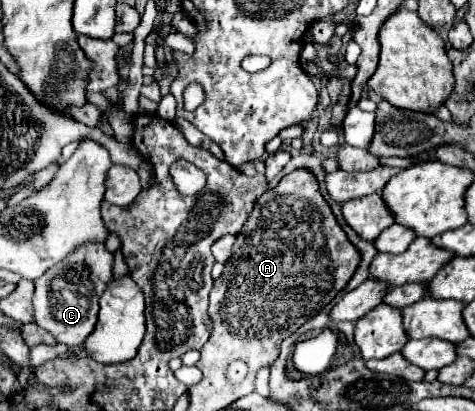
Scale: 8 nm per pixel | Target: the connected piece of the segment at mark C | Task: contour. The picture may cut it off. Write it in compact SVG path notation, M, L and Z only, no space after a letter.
M89 243L79 247L67 259L51 267L41 279L35 281L35 295L33 295L33 309L35 309L35 323L49 331L57 343L65 345L79 345L85 337L95 329L97 311L99 311L99 297L103 295L105 287L113 281L111 275L113 255L101 243Z

